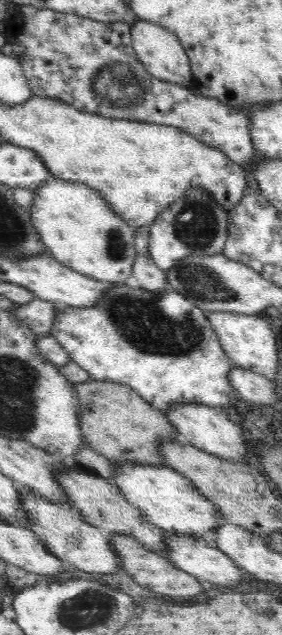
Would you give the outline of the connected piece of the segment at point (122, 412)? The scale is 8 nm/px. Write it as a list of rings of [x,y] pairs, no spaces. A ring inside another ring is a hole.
[[[86,381],[74,384],[78,394],[80,432],[88,445],[113,463],[166,466],[160,443],[179,441],[178,432],[164,411],[144,400],[130,386],[112,381]]]

